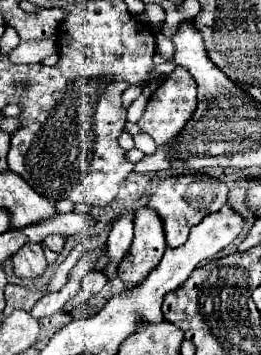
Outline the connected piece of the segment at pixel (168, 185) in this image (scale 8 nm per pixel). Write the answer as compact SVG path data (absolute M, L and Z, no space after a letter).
M179 175L179 177L169 177L161 181L157 191L149 197L147 207L161 217L167 247L181 247L187 241L189 229L193 225L201 223L203 217L207 217L209 213L215 213L217 207L227 203L227 193L229 193L227 185L215 177L193 181L193 175Z

